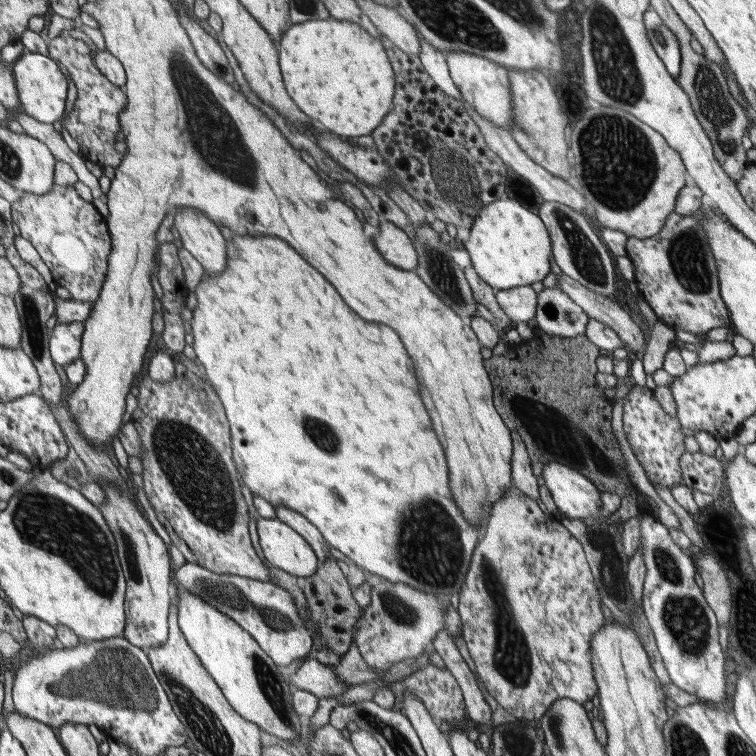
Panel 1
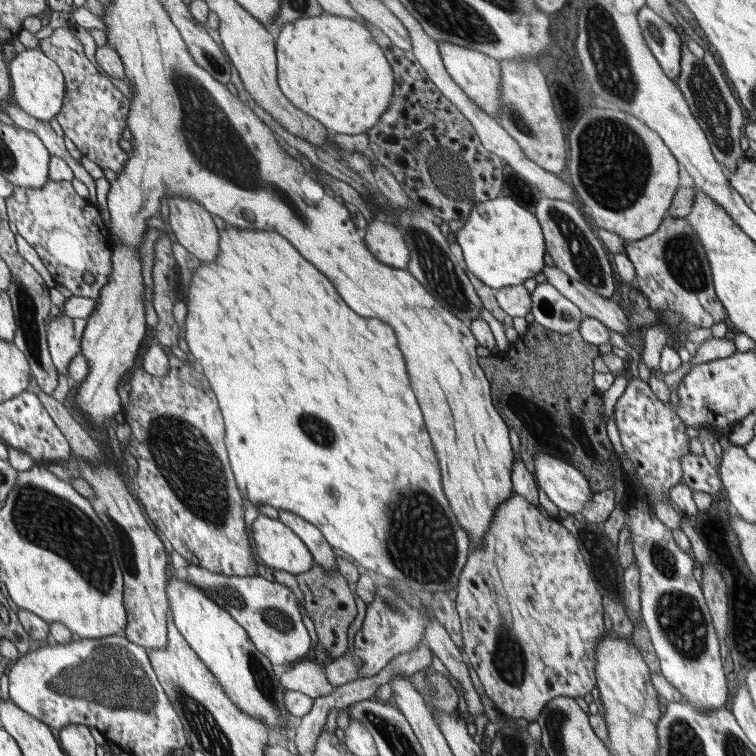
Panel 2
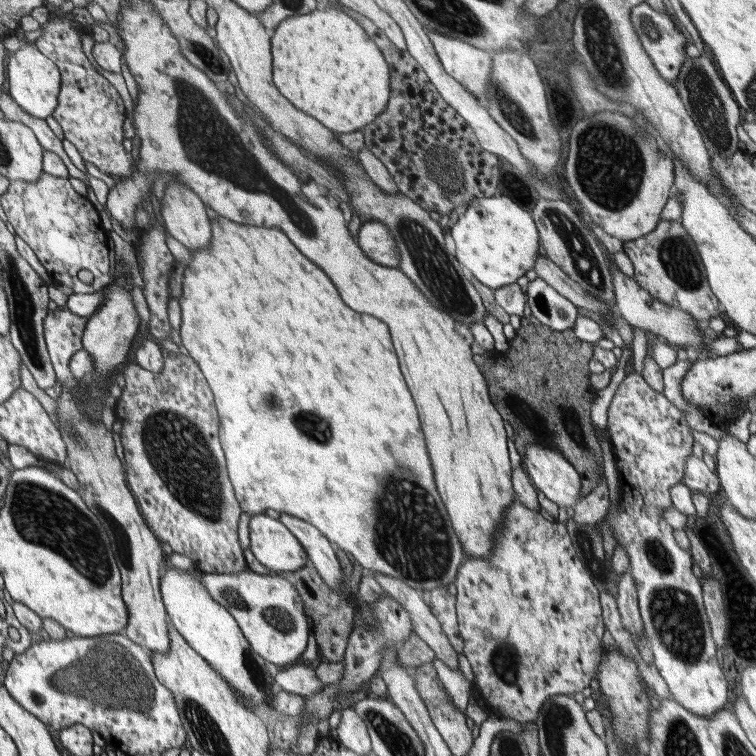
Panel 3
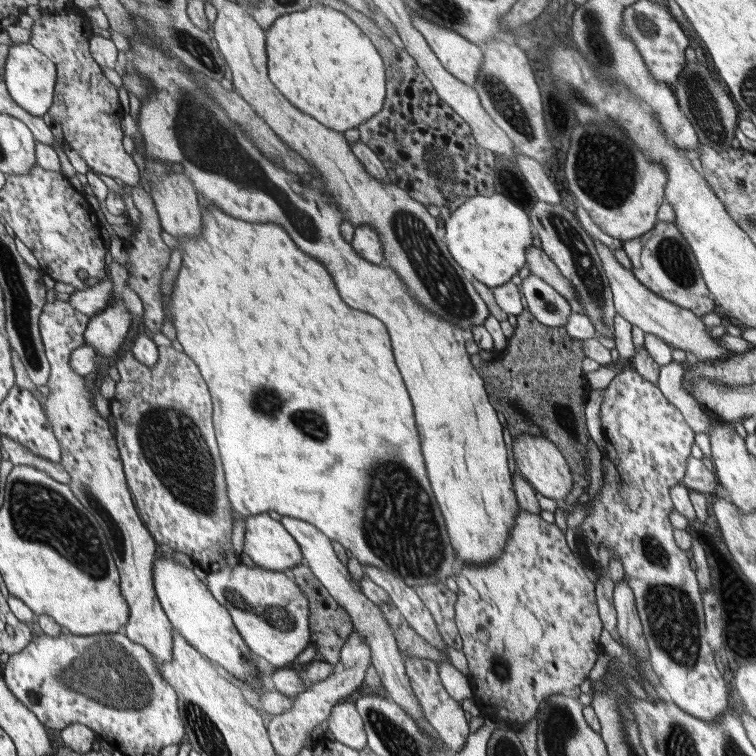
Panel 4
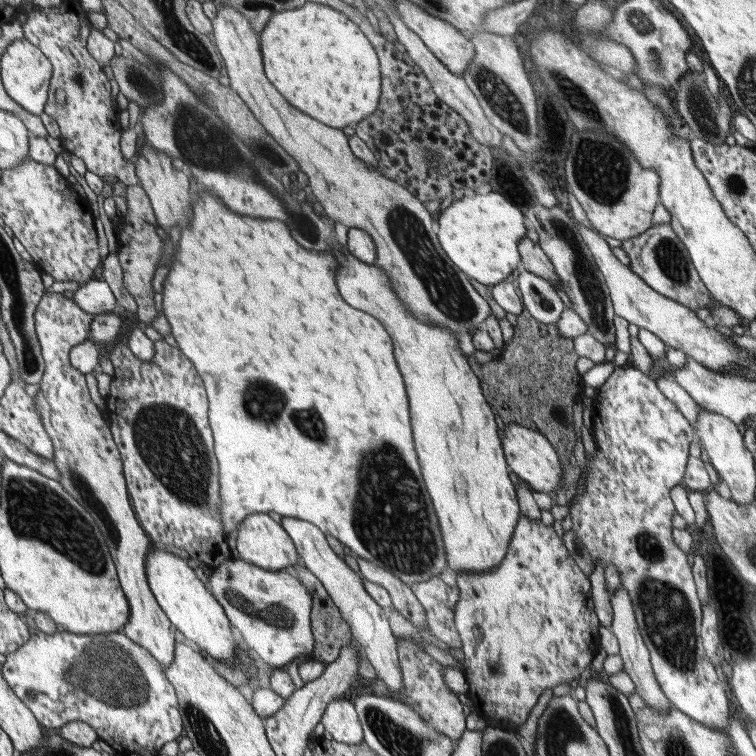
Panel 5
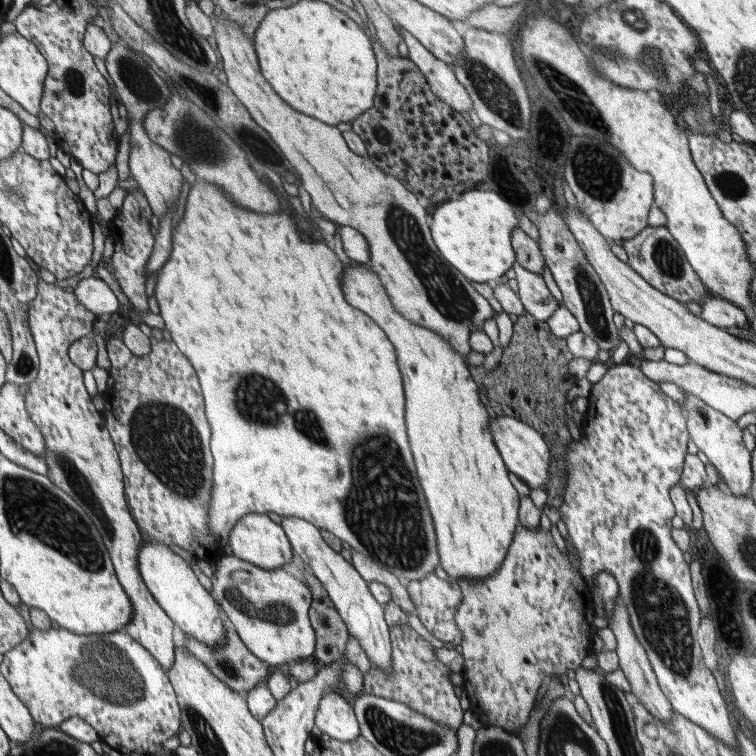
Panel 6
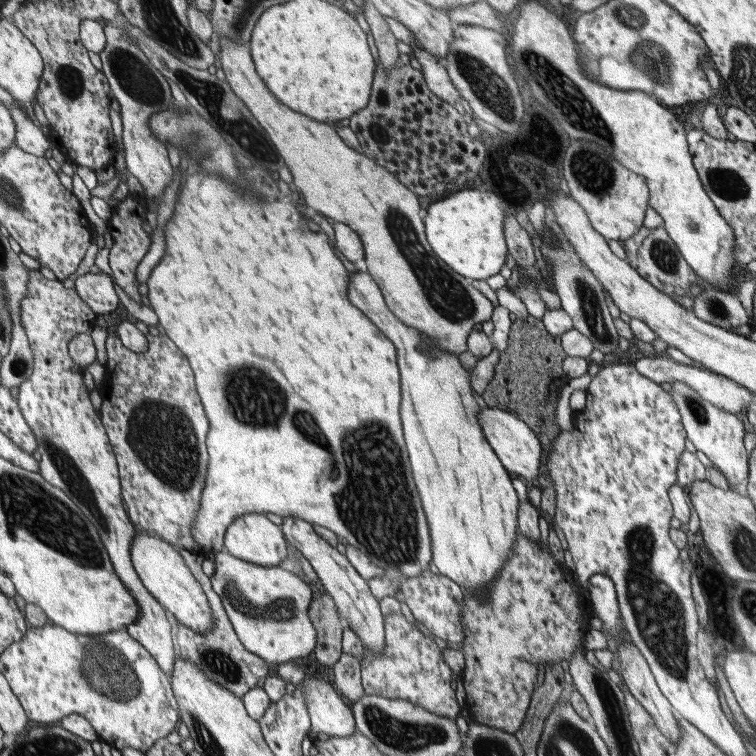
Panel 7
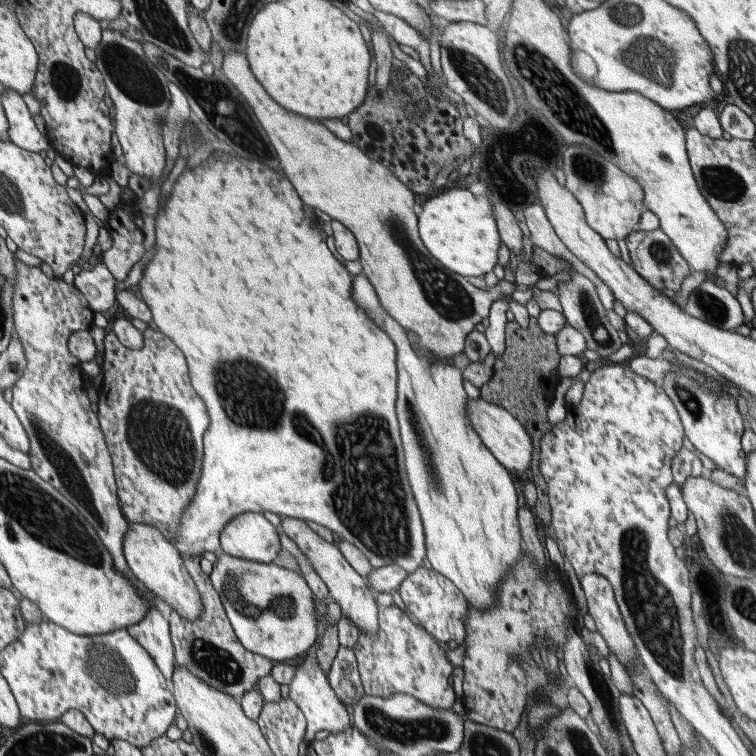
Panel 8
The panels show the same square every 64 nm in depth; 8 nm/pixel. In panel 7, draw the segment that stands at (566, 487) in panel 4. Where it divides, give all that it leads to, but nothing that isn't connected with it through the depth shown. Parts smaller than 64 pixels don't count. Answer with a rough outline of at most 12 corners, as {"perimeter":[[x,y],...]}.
{"perimeter":[[483,408],[478,424],[506,470],[535,485],[538,436],[522,420]]}

